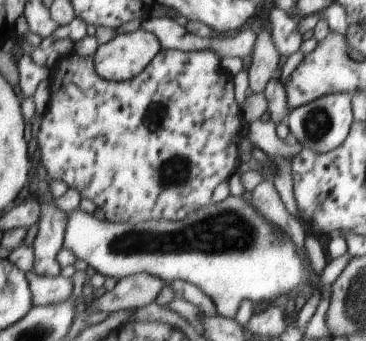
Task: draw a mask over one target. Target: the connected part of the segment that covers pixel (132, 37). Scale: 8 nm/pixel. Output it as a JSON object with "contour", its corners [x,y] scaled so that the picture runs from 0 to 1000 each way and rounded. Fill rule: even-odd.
{"contour":[[[383,85],[328,103],[270,138],[260,158],[268,217],[306,240],[339,240],[385,220],[454,144],[426,100]]]}

